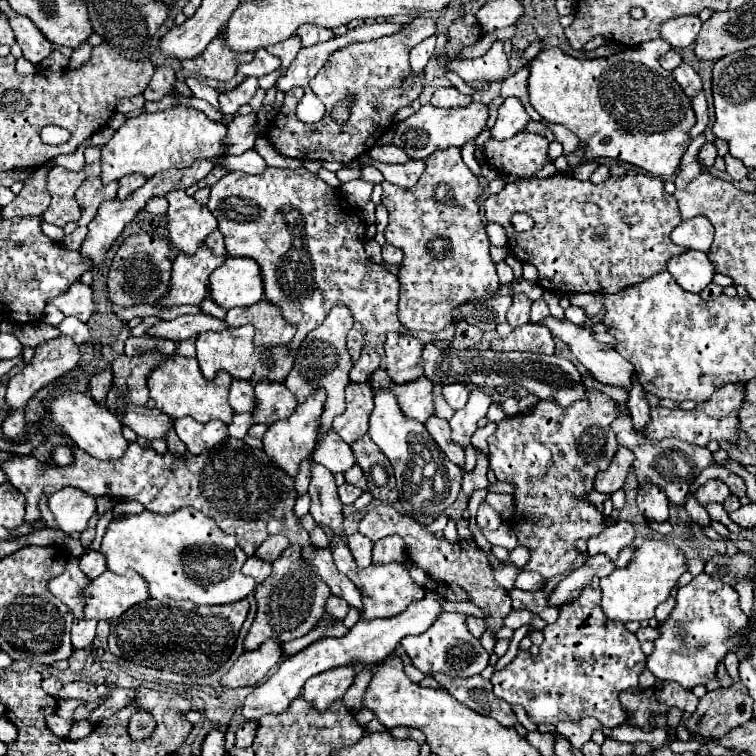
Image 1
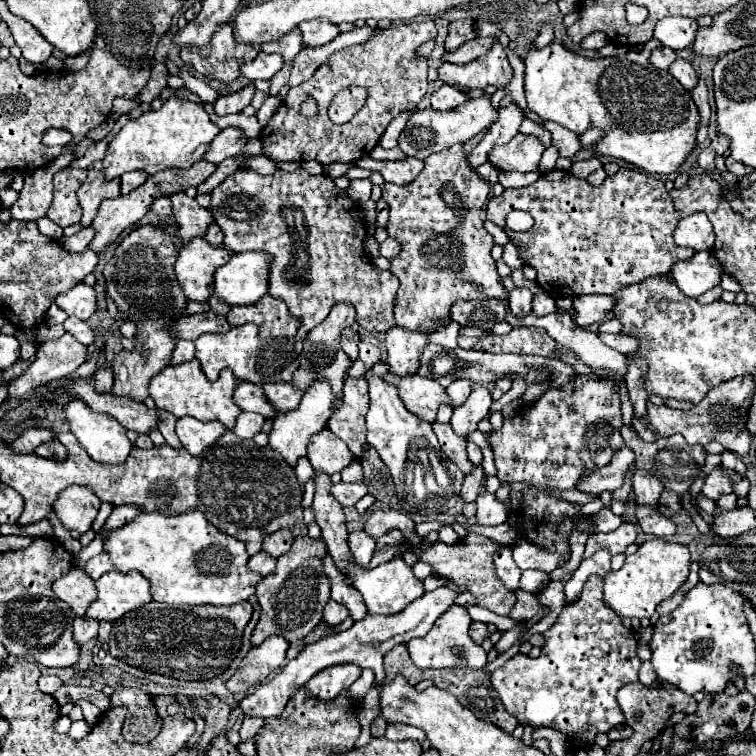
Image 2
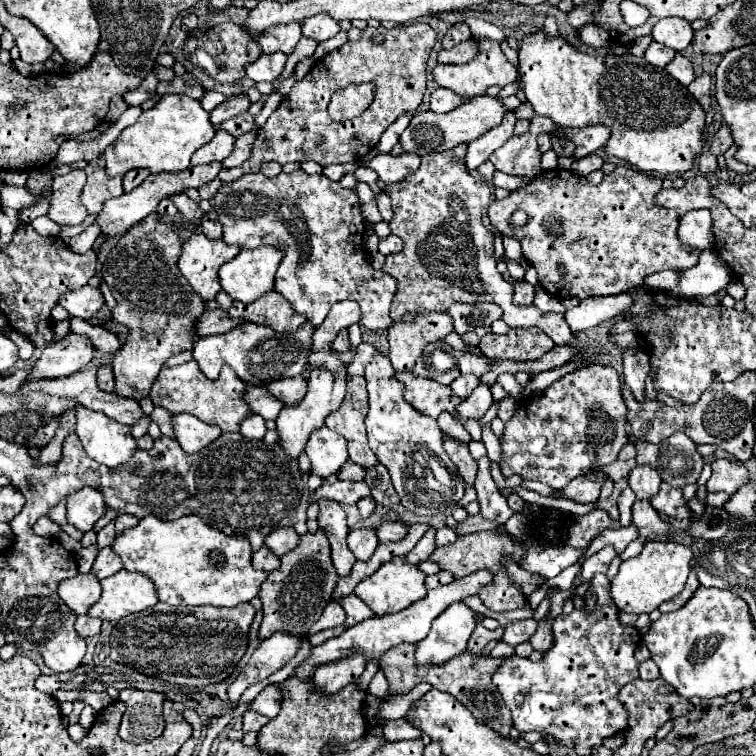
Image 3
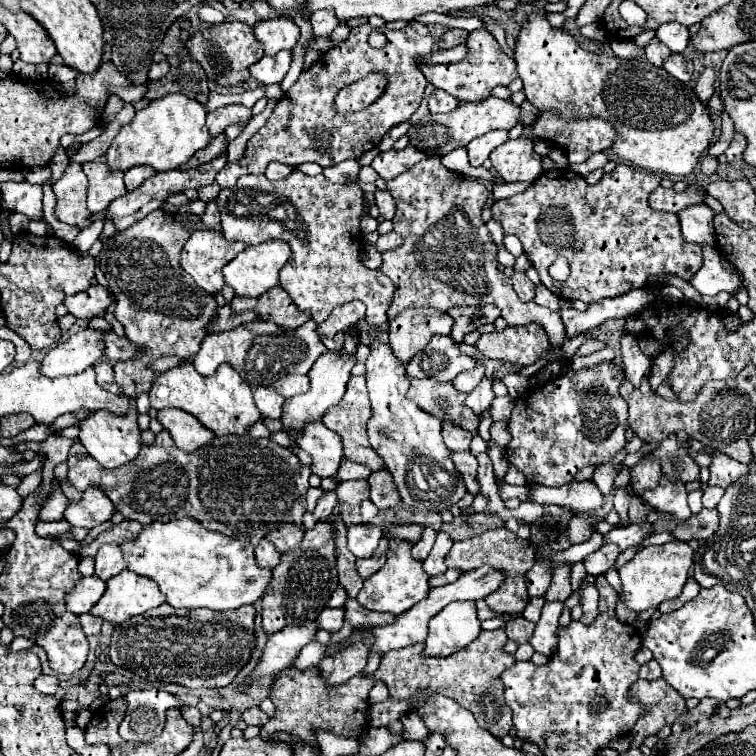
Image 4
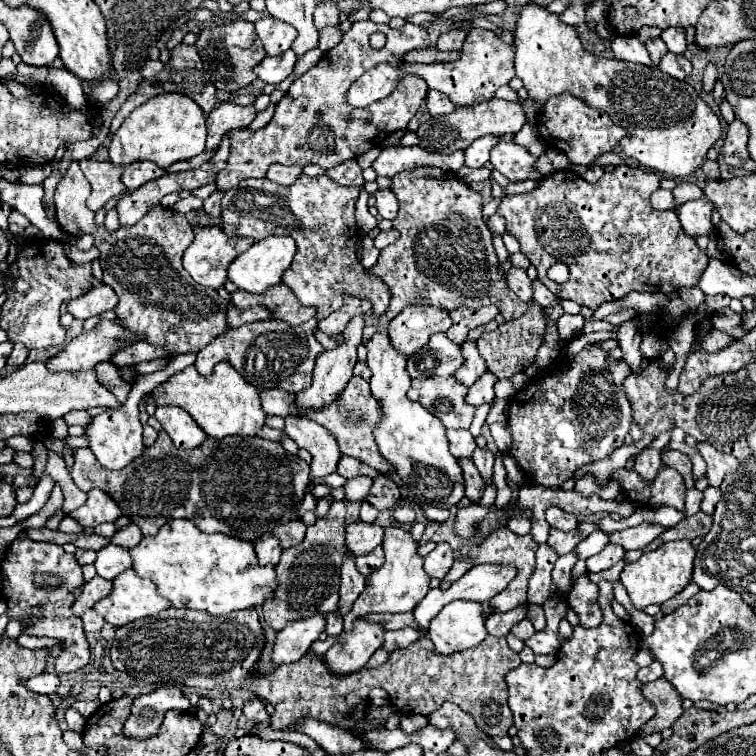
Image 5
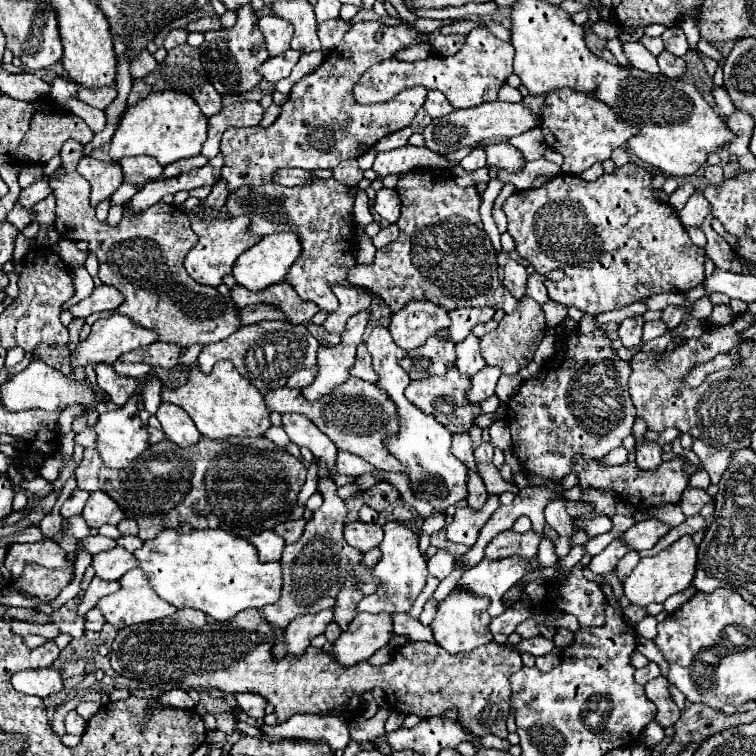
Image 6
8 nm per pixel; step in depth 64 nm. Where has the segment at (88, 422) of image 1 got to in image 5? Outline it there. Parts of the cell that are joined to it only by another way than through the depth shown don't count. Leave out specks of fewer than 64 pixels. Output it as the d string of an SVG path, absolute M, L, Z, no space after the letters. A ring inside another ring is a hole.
M194 352L173 356L164 370L148 374L148 376L140 376L136 380L136 386L134 386L134 390L130 390L130 396L128 396L124 408L120 408L120 410L104 410L102 414L98 414L98 416L94 416L90 420L90 424L84 428L84 436L88 440L88 448L94 452L96 460L104 468L120 470L120 468L128 466L136 456L142 454L144 444L142 444L142 424L138 420L138 402L142 400L144 394L152 392L152 388L156 388L156 384L165 382L170 376L182 371L187 366L193 365L195 360L196 353Z

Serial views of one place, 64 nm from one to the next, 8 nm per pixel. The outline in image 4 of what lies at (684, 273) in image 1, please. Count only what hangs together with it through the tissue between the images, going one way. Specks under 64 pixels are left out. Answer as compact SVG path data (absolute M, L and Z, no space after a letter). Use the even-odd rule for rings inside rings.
M704 245L702 268L692 276L690 286L694 286L702 296L716 296L718 292L734 294L742 286L740 272L730 264L722 262L722 256L712 246Z

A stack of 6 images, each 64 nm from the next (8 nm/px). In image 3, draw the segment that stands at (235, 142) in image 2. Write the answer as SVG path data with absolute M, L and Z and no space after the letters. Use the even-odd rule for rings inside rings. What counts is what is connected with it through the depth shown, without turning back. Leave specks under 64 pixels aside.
M218 130L216 136L204 144L196 156L192 158L192 164L208 164L208 162L222 162L224 158L228 158L234 150L234 136L228 134L226 130Z

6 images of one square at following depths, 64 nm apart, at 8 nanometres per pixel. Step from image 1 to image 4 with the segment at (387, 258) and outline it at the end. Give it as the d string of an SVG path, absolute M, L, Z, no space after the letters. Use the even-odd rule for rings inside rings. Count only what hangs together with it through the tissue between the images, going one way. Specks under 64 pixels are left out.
M390 232L390 234L384 234L384 236L380 236L380 238L378 238L376 248L378 248L378 252L388 252L388 250L396 250L400 244L402 244L400 234Z

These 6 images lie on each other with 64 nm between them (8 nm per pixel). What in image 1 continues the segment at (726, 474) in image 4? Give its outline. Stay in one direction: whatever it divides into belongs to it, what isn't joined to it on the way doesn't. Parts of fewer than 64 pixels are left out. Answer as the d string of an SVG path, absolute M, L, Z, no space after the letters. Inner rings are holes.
M718 478L708 480L702 488L696 490L696 500L698 500L698 504L702 504L702 506L708 506L710 502L724 504L724 500L726 500L728 496L730 496L730 488L728 488L722 480L718 480Z

